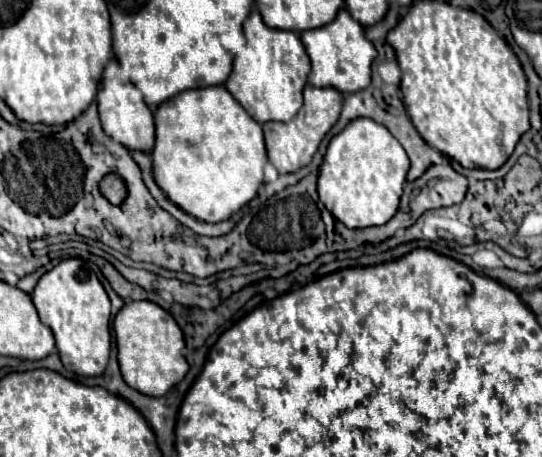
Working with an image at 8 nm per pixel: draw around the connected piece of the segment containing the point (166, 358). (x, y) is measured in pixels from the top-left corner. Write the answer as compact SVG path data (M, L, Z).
M129 301L117 313L113 331L123 379L135 391L141 391L149 397L161 397L185 377L189 365L183 357L183 333L175 319L159 305L149 301Z

